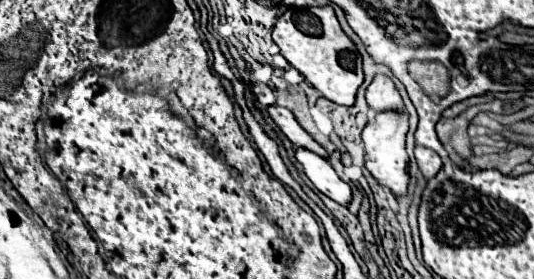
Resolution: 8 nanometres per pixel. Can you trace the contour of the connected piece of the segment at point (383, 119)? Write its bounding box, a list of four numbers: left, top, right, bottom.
[362,111,410,195]

